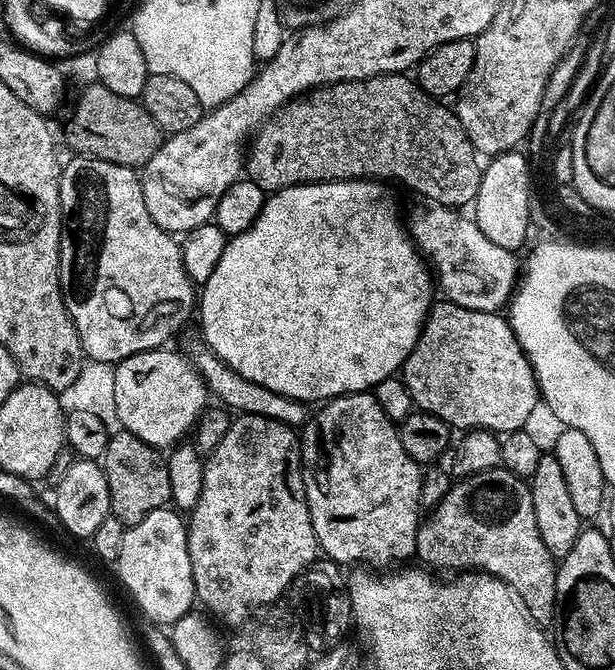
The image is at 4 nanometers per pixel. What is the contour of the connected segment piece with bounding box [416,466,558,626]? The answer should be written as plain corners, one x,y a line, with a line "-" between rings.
503,466
491,468
482,474
459,477
453,483
446,498
442,498
442,502
438,502
438,506
421,519
420,526
416,529
416,556
421,560
421,565
432,570
460,568
459,570
475,570
496,576
512,587
512,591
524,605
524,611
541,626
547,625
547,620
549,623
555,617
557,557
546,550
542,534
538,534
529,481
523,476
507,472

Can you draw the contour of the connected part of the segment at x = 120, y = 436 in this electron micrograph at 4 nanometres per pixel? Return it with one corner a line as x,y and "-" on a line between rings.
116,430
109,435
102,467
110,490
111,515
117,516
126,526
142,522
146,514
165,507
172,499
167,459
161,449
151,448
134,434

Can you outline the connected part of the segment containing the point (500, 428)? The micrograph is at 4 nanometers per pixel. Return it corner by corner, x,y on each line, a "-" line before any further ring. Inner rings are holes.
436,302
428,313
414,350
402,369
404,385
410,390
412,403
419,411
436,415
452,430
487,428
503,434
518,432
532,416
536,403
541,403
536,375
514,334
511,323
500,312
466,310
457,304

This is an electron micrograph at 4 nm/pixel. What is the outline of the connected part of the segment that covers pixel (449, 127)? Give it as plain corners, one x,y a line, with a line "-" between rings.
383,72
365,80
326,84
278,109
251,137
246,148
246,176
265,194
295,184
323,184
326,180
374,180
405,184
441,208
464,210
475,201
484,177
482,160
455,111
426,94
411,75

